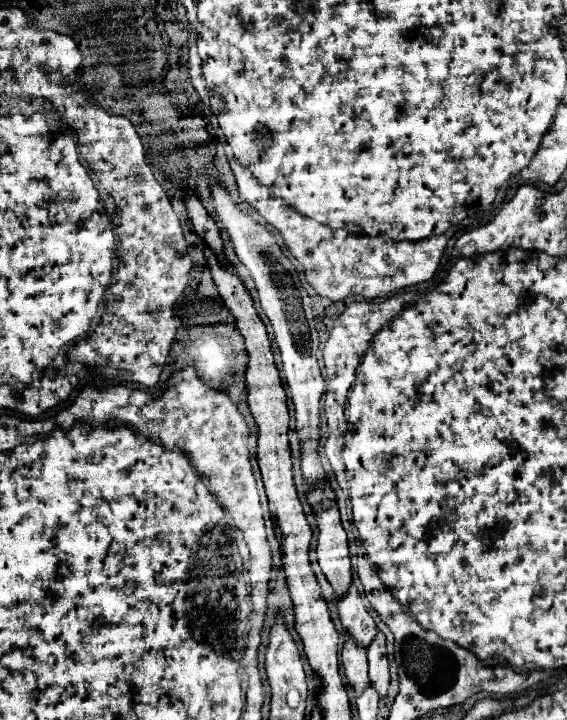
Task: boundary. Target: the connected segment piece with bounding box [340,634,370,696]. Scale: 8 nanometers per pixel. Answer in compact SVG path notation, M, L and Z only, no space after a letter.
M346 634L346 644L344 644L344 650L342 650L340 658L342 658L342 666L344 666L344 676L348 678L350 686L356 690L356 696L360 696L364 692L364 688L370 686L366 650L362 650Z

